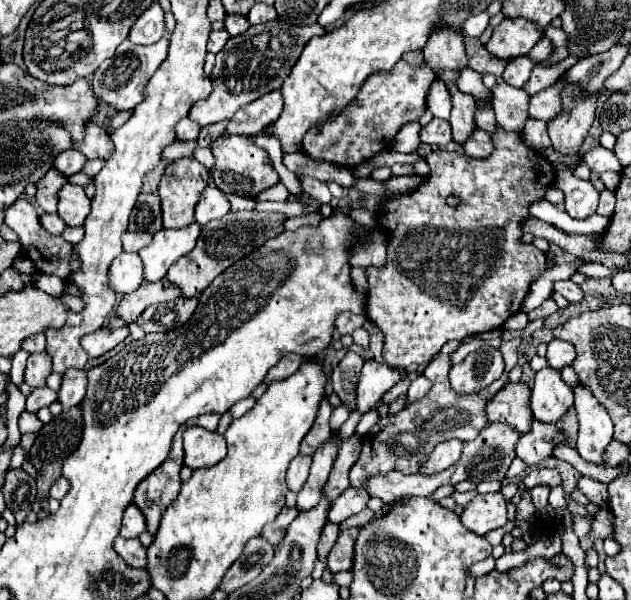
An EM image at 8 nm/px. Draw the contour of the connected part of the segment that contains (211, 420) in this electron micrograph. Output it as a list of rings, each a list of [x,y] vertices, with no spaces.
[[[204,414],[204,418],[194,418],[194,420],[190,422],[190,426],[202,426],[202,428],[206,428],[206,430],[216,430],[218,420],[220,420],[218,414]]]

